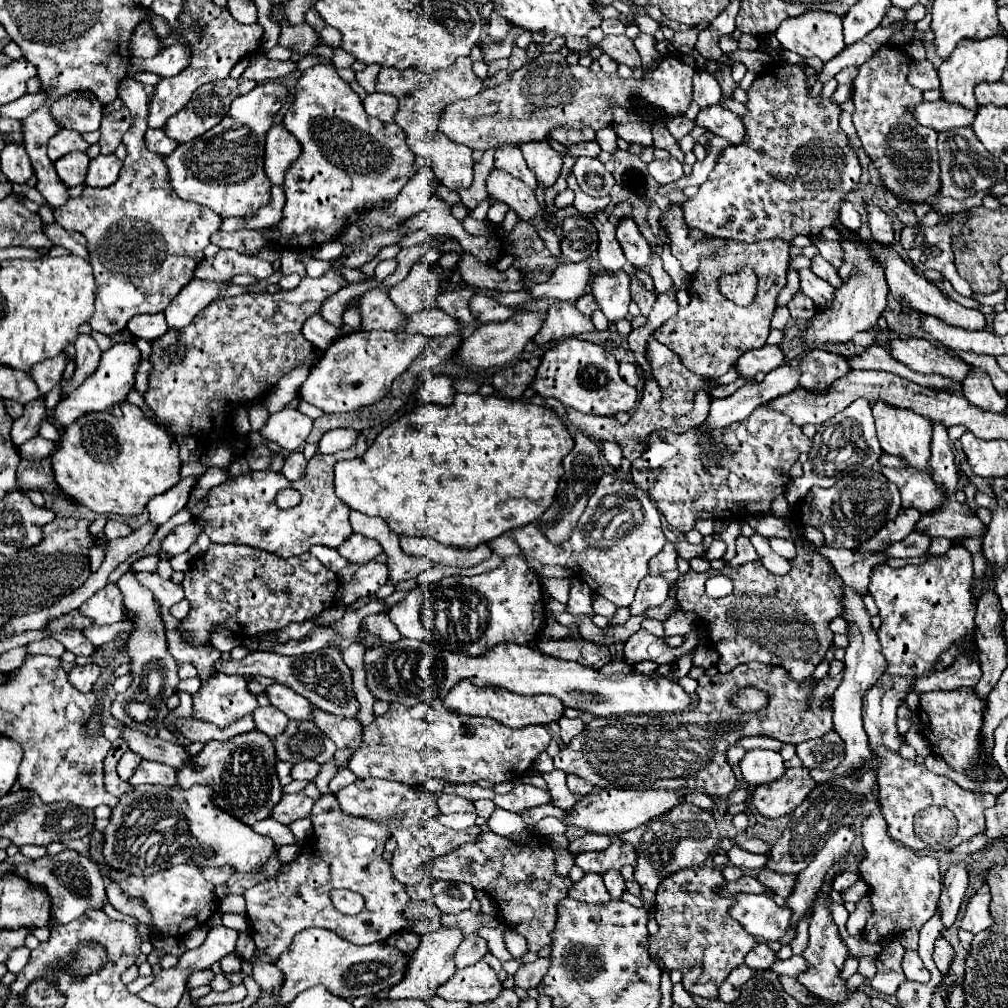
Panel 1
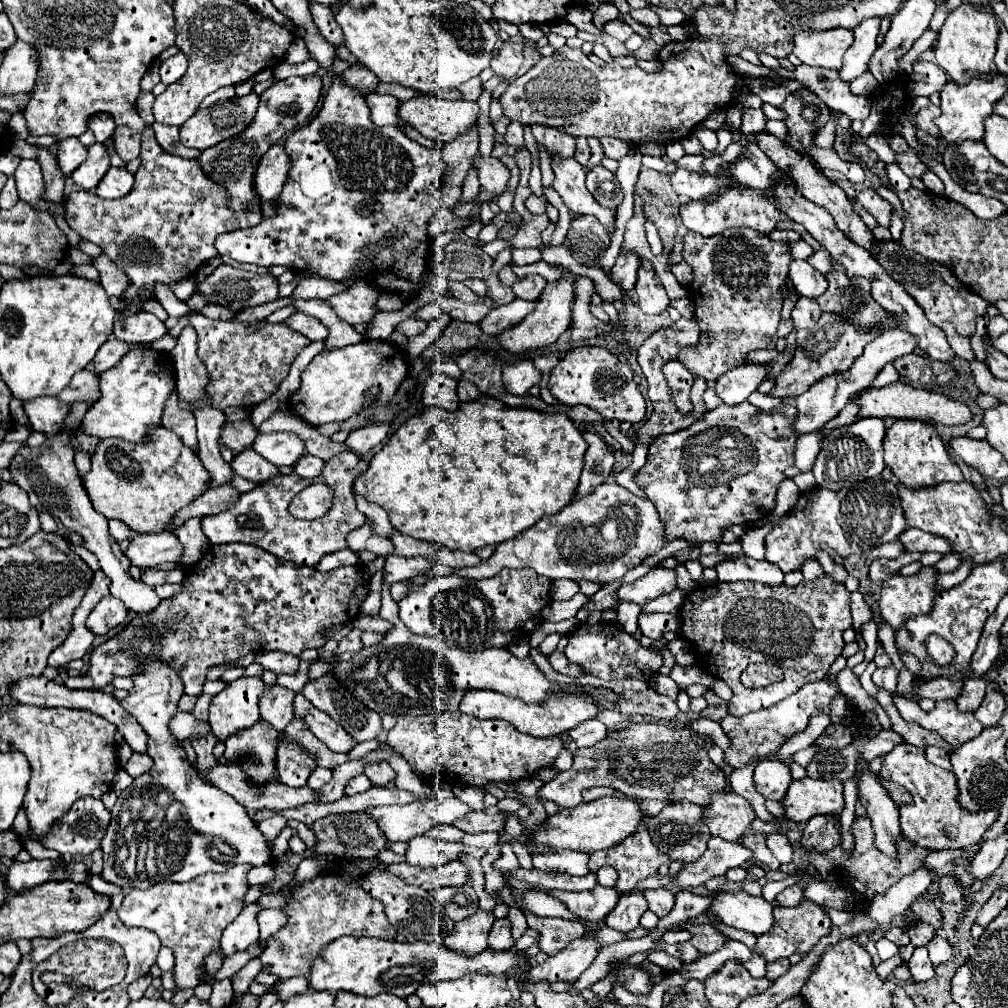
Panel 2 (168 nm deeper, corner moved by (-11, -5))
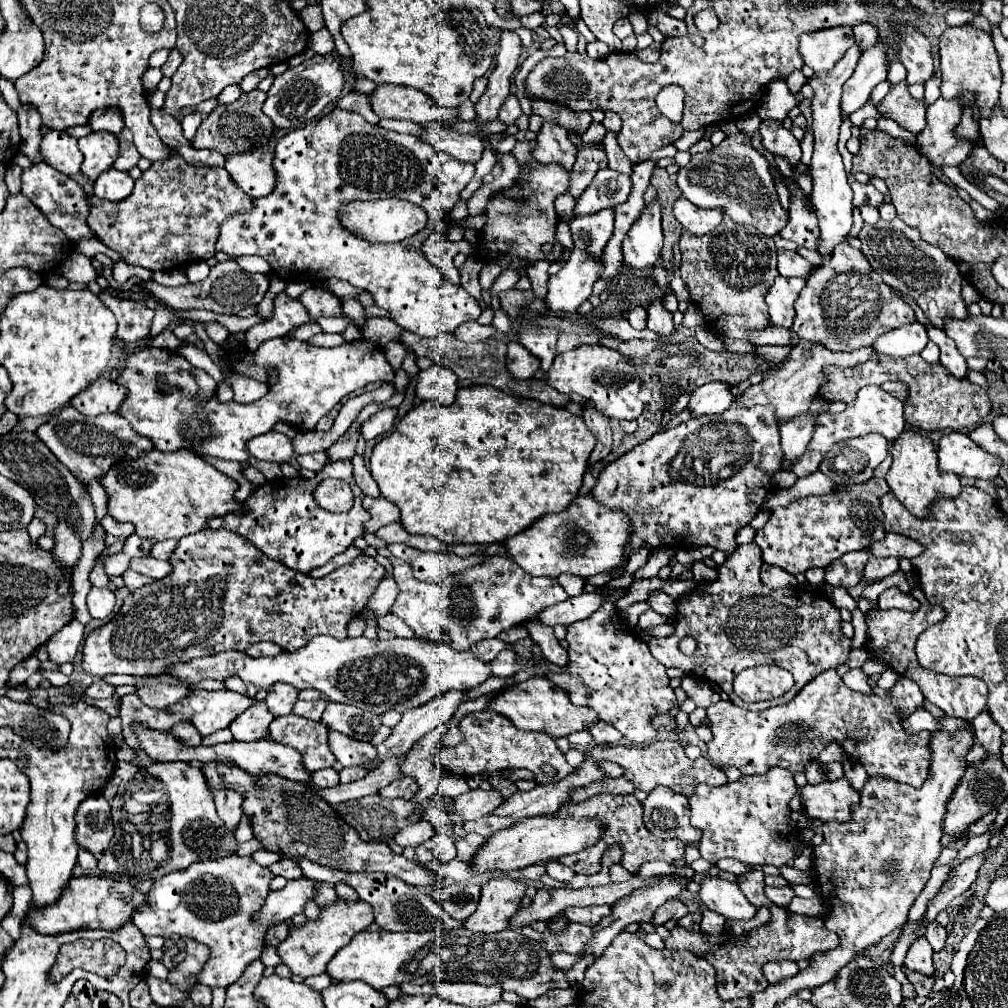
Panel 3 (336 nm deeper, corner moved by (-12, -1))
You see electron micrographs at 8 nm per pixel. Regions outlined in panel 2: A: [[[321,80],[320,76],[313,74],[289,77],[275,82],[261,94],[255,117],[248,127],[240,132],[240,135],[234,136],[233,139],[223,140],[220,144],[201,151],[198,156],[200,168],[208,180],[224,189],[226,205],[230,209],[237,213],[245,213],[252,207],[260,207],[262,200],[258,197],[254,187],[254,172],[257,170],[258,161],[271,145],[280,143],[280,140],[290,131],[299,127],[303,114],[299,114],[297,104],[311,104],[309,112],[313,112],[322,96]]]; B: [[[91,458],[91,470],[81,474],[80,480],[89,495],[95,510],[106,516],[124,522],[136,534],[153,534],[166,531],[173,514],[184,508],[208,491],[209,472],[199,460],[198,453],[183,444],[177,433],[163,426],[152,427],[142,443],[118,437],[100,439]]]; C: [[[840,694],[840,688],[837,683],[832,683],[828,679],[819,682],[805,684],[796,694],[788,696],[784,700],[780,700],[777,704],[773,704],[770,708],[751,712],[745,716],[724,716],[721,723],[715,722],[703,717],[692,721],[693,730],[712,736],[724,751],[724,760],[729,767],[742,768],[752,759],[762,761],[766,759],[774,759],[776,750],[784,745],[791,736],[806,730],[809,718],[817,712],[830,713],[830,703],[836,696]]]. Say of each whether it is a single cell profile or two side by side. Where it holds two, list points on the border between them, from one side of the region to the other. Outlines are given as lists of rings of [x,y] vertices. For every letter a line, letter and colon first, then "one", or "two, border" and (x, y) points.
A: one
B: one
C: two, border (721, 723), (721, 730), (729, 738), (729, 747), (724, 751)

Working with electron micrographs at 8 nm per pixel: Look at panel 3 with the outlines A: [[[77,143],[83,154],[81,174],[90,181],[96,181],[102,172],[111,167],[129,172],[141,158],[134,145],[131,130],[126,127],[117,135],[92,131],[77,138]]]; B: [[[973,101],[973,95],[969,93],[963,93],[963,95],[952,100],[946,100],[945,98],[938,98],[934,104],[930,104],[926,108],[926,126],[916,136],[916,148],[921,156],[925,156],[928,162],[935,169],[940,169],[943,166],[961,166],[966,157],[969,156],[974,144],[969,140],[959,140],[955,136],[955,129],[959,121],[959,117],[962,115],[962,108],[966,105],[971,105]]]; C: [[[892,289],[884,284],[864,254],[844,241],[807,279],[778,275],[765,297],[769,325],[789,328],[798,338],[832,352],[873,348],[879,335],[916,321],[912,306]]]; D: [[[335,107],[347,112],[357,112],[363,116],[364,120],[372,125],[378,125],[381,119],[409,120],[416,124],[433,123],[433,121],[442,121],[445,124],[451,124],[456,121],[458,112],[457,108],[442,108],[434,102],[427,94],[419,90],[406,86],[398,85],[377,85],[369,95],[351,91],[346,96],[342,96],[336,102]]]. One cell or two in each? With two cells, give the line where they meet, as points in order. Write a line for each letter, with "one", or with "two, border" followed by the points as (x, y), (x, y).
A: two, border (117, 135), (118, 155), (113, 161), (113, 166)
B: one
C: two, border (807, 279), (793, 304), (794, 319), (791, 328)
D: two, border (369, 95), (369, 105), (381, 118)

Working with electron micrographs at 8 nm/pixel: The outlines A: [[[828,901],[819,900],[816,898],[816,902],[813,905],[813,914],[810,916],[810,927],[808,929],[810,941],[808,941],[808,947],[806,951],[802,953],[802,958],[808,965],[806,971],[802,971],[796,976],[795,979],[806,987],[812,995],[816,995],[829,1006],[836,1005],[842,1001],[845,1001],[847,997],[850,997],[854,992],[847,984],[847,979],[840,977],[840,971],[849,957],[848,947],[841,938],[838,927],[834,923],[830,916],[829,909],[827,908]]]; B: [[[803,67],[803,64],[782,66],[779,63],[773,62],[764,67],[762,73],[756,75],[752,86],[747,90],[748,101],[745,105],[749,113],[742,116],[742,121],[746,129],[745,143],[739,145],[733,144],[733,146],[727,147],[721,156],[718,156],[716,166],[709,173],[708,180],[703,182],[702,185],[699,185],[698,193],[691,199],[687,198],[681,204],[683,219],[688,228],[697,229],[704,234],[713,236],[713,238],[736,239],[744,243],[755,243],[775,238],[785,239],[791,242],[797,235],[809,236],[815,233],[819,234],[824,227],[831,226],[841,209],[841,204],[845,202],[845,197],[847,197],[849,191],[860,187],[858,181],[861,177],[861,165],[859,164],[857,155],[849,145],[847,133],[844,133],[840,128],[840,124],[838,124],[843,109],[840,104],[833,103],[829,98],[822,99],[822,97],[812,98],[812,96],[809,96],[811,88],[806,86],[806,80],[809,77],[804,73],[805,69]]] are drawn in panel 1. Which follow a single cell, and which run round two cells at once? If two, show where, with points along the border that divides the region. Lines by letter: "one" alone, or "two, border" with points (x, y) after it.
A: one
B: one

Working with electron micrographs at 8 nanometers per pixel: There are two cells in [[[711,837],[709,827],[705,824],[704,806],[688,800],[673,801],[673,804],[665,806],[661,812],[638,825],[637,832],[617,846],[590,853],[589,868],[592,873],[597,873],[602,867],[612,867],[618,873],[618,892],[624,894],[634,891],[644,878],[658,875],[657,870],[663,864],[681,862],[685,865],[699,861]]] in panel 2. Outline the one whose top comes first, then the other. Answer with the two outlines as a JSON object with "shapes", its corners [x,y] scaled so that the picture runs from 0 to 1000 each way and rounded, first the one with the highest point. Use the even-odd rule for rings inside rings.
{"shapes":[[[[683,794],[668,795],[668,798],[660,800],[640,816],[649,839],[654,845],[664,848],[665,856],[676,855],[680,858],[693,854],[701,842],[702,833],[706,830],[703,820],[699,817],[698,800]]],[[[641,816],[633,818],[632,825],[621,830],[612,839],[585,846],[584,861],[588,866],[592,866],[597,860],[607,860],[613,866],[612,882],[615,887],[629,884],[632,877],[639,871],[653,868],[654,859],[665,856],[664,848],[654,845],[646,834],[646,829],[642,825]]]]}

